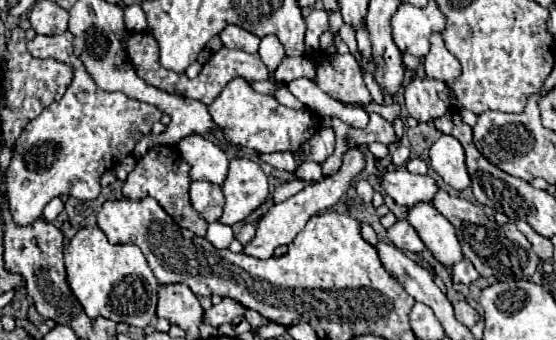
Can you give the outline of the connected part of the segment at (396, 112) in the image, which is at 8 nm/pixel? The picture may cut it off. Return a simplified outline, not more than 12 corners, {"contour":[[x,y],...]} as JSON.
{"contour":[[374,101],[362,107],[370,113],[378,113],[389,123],[400,115],[397,103],[379,105]]}

